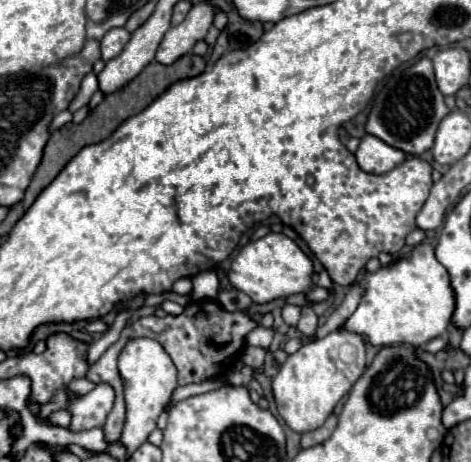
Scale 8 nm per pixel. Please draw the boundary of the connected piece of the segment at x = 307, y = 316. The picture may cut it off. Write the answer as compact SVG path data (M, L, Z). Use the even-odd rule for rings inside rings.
M303 306L301 310L301 318L299 318L299 324L297 324L297 330L305 336L313 336L315 330L317 330L317 314L313 312L311 306Z

